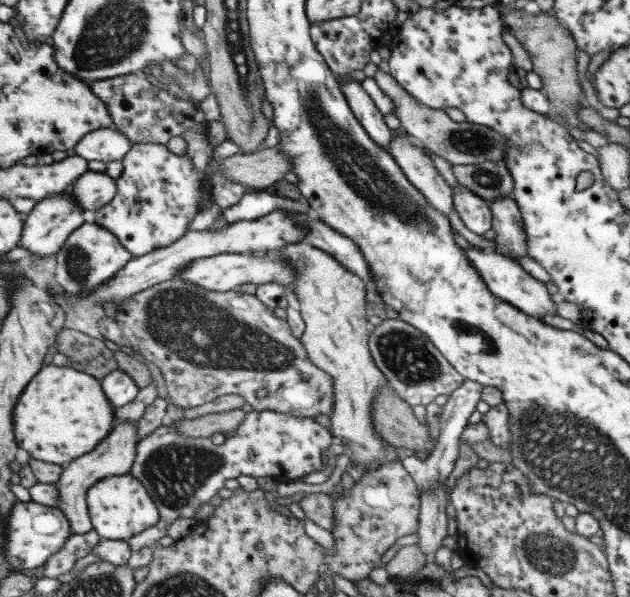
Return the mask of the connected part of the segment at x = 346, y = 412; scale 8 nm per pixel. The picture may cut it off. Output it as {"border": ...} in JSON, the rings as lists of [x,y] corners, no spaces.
{"border":[[[308,241],[289,243],[272,251],[257,252],[259,255],[282,257],[298,268],[295,305],[302,313],[306,329],[301,338],[309,357],[319,368],[330,373],[334,380],[335,408],[330,416],[332,432],[351,450],[353,467],[369,472],[368,462],[383,463],[397,460],[395,446],[387,442],[374,428],[374,400],[381,388],[389,384],[386,373],[378,367],[370,350],[373,325],[367,309],[368,286],[366,282],[341,264],[334,256],[317,248]]]}

